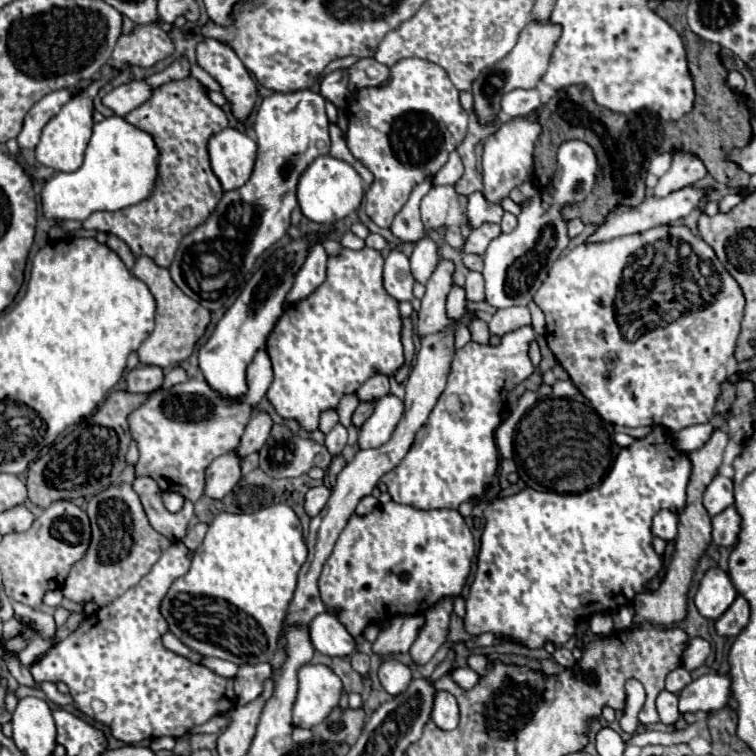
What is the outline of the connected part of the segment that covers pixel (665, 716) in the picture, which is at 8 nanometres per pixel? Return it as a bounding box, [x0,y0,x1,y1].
[657,691,681,725]

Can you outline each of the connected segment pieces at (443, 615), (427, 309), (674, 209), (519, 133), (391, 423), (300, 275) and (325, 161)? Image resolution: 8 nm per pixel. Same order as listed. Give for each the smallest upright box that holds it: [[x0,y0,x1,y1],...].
[[409,599,453,665],[417,259,453,337],[585,187,709,243],[483,115,541,203],[359,393,405,449],[285,241,327,305],[297,155,365,223]]

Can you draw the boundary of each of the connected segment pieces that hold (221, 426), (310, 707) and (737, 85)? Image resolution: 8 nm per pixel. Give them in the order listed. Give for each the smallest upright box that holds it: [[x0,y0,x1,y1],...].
[[129,349,271,503],[293,663,343,729],[727,71,745,93]]

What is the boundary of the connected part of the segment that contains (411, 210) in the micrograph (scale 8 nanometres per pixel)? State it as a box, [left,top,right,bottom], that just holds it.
[391,179,431,243]

